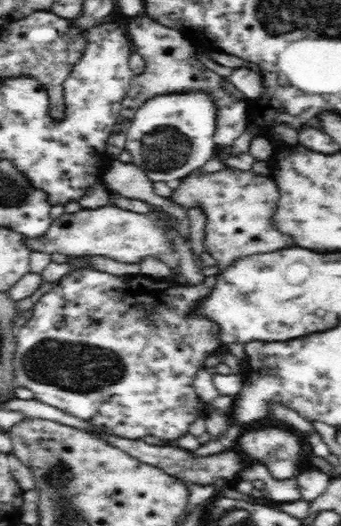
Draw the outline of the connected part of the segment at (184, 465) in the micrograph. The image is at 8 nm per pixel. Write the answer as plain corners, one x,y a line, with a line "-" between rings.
100,434
98,436
110,445
115,445
118,449
128,452
141,462
162,468
168,475
174,476
185,483
208,485
215,483
216,479
234,479
246,467
246,463
238,463
238,455
234,455
234,451
214,454
212,457
200,457
192,451
182,449
179,446
170,446
170,444
151,445
143,440
129,440
114,435
110,436
110,434

